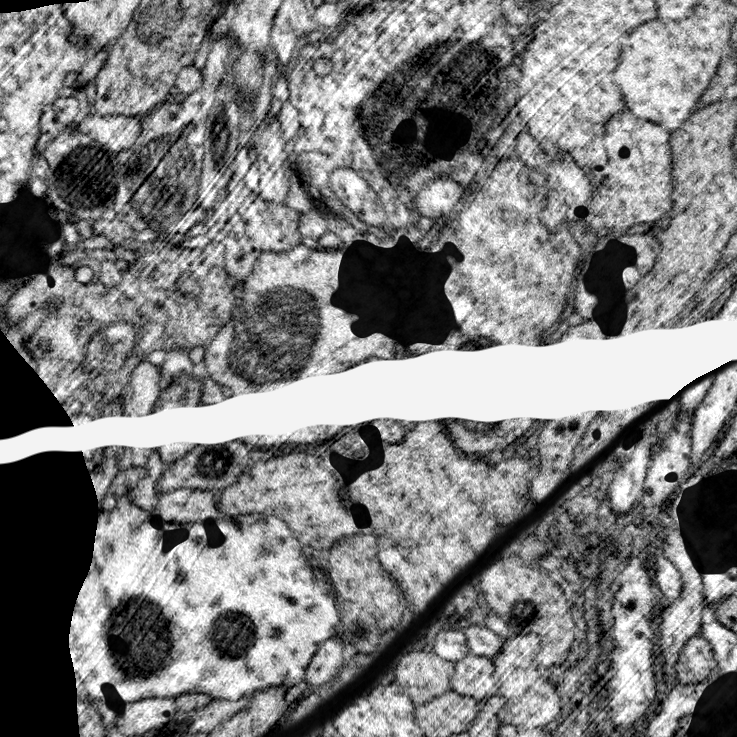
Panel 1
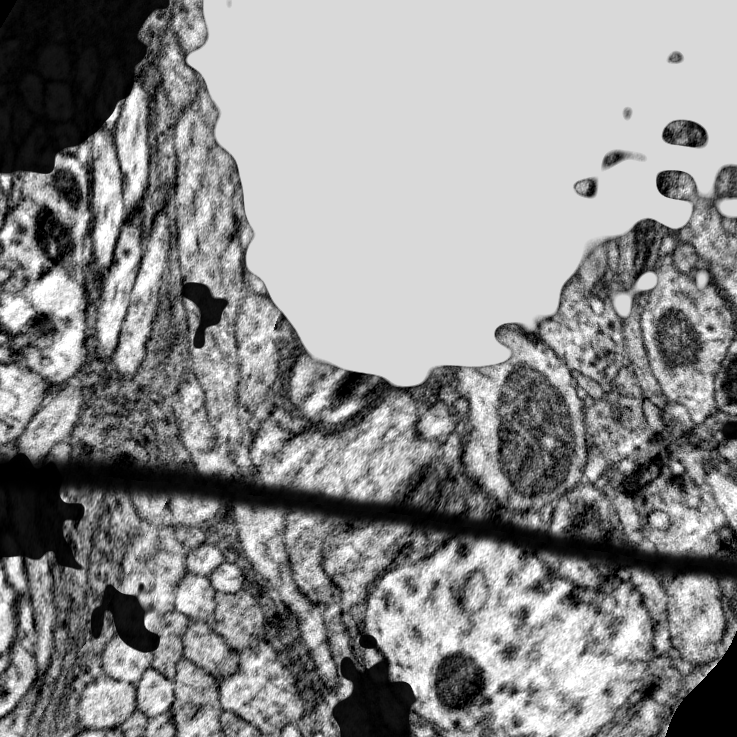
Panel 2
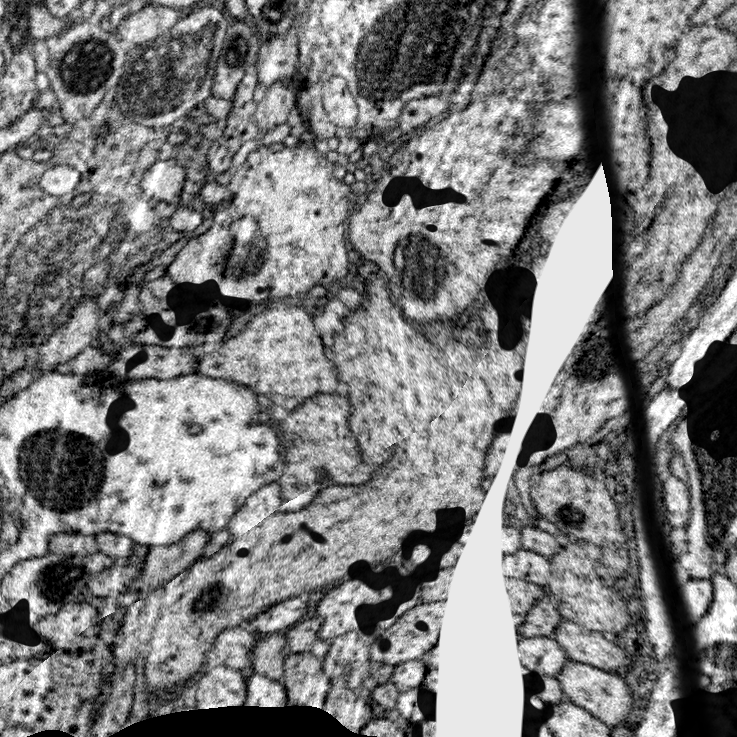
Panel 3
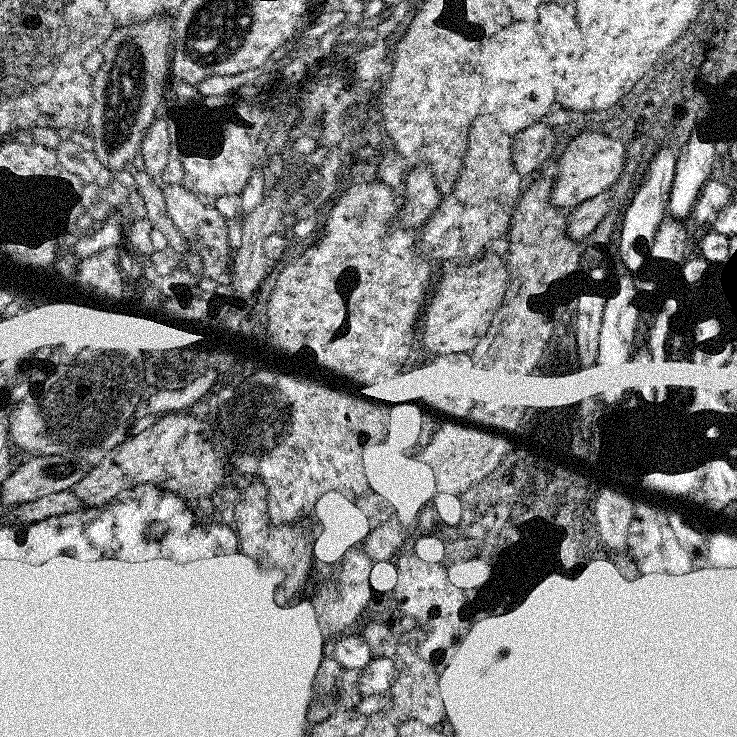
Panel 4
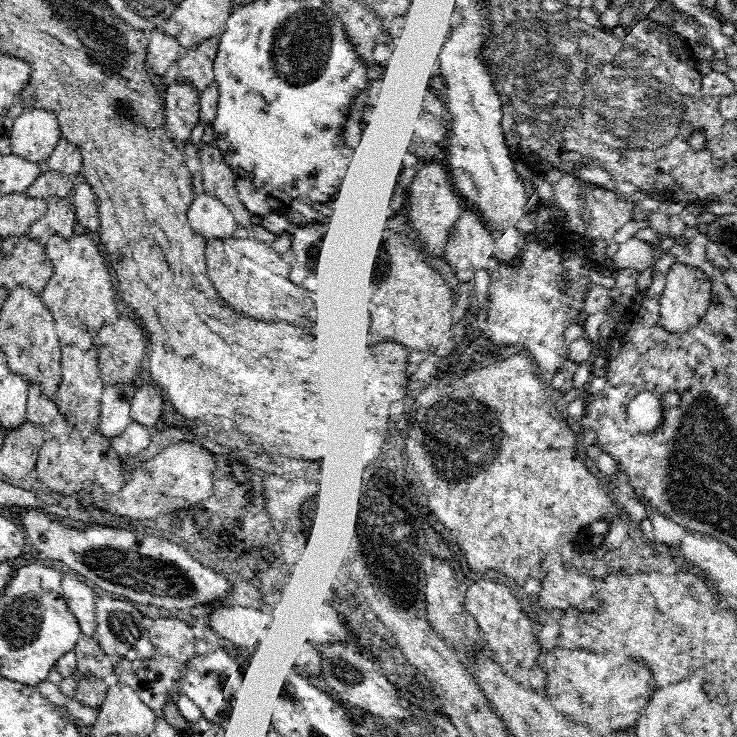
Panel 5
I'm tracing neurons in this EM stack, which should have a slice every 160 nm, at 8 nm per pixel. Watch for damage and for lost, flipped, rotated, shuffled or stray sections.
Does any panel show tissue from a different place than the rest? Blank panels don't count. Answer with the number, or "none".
none

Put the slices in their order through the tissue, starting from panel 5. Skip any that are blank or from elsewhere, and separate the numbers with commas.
5, 3, 1, 2, 4

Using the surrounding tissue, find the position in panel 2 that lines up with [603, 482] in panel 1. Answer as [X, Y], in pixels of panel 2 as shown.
[147, 393]

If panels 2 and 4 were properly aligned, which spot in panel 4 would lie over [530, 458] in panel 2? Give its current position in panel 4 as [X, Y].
[187, 356]

